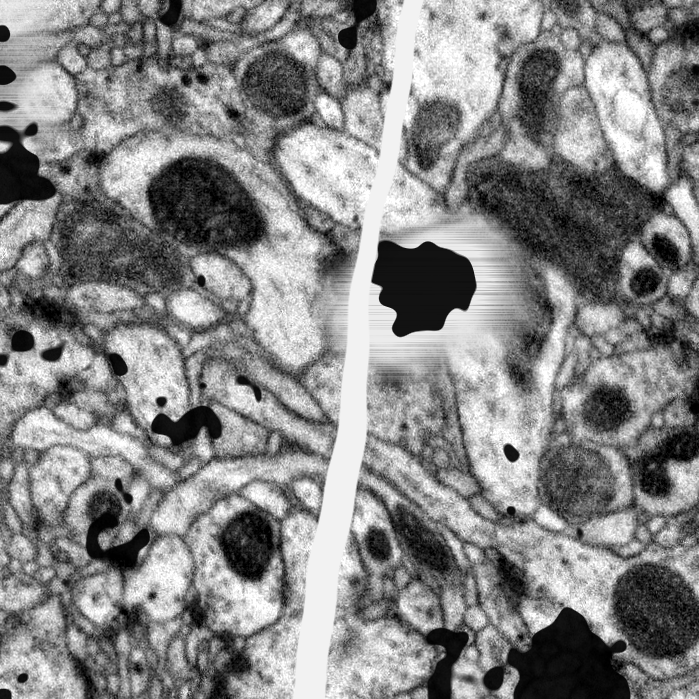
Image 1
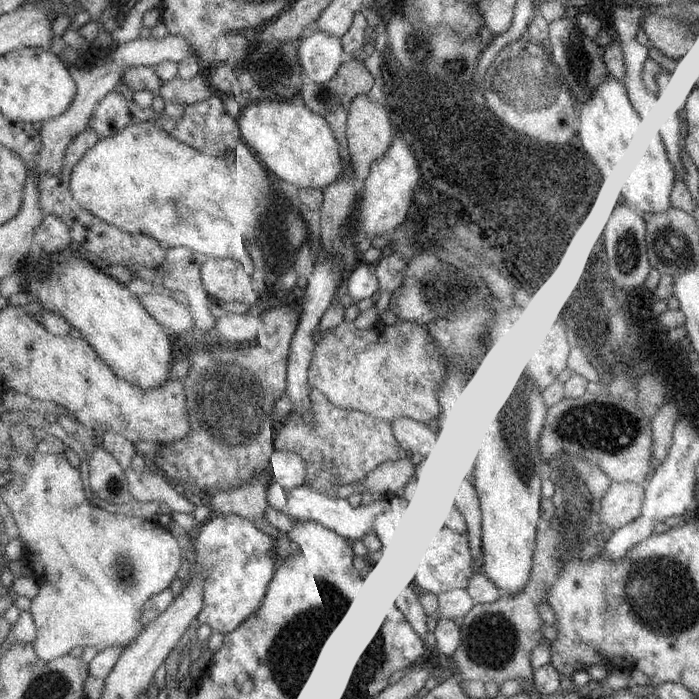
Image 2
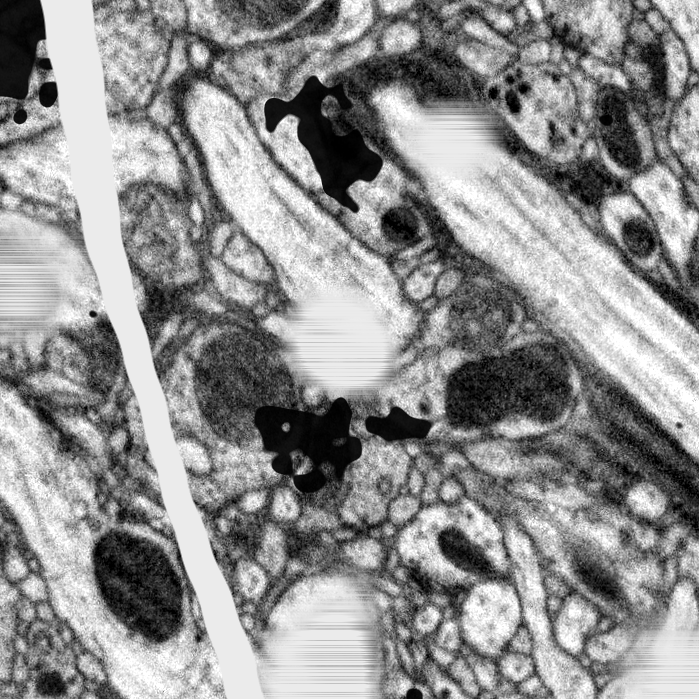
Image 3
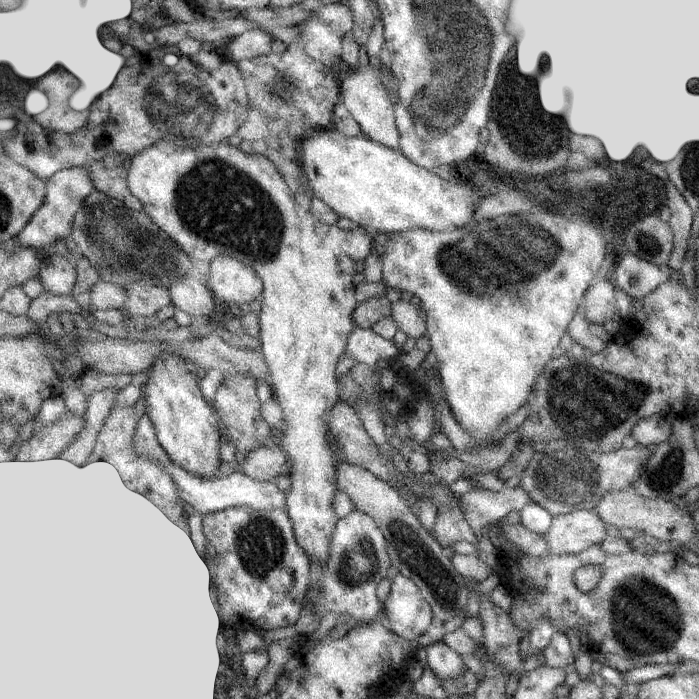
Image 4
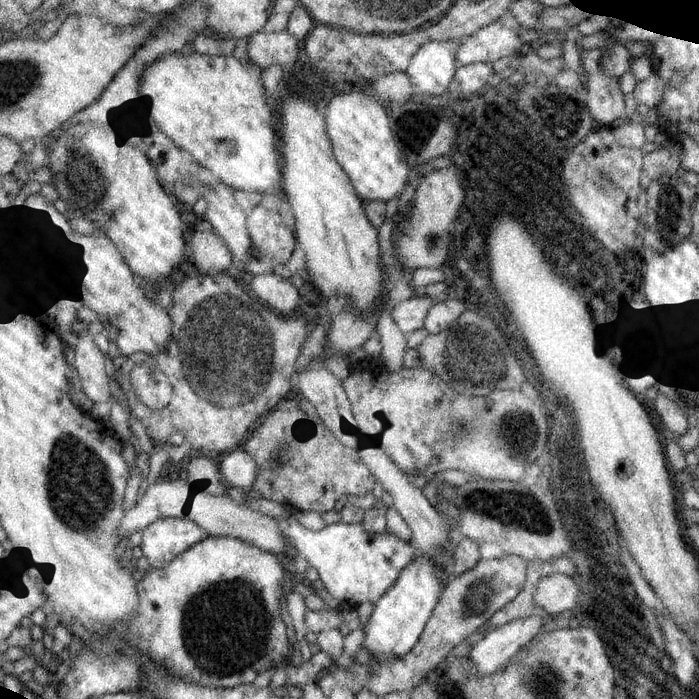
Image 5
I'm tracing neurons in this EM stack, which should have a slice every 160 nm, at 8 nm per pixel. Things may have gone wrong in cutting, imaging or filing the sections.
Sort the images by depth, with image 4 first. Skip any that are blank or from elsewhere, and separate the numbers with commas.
4, 1, 2, 5, 3

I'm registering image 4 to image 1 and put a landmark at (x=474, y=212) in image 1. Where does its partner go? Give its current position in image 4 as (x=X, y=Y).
(x=466, y=210)

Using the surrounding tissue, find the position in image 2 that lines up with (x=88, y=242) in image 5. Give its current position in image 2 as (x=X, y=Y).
(x=56, y=344)

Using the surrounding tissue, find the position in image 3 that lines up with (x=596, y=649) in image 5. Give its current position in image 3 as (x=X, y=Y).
(x=695, y=544)

